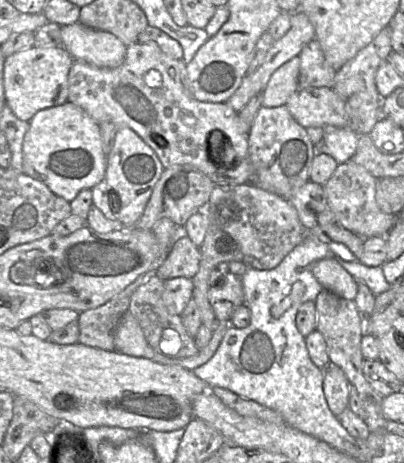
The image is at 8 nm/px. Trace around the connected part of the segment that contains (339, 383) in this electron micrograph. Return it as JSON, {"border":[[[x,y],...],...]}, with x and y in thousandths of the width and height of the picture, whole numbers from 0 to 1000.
{"border":[[[817,782],[802,803],[800,844],[814,883],[832,901],[864,877],[864,834],[847,797]]]}

